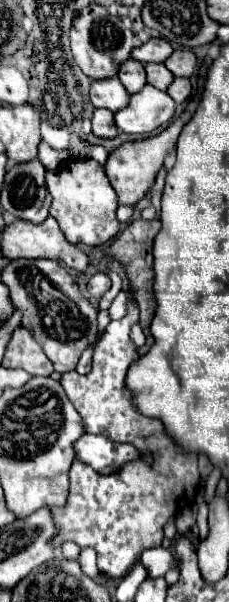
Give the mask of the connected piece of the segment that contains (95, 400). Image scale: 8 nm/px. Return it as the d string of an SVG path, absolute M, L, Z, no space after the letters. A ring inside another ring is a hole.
M126 300L126 308L126 316L112 320L98 340L92 370L84 376L74 370L64 372L60 384L80 412L86 432L102 434L116 444L128 442L140 452L140 458L108 476L96 474L90 466L74 462L68 472L70 492L66 504L50 508L56 526L50 544L58 548L62 542L72 540L76 544L92 546L98 552L98 568L108 578L124 578L144 550L162 544L166 522L178 514L178 506L194 500L200 484L196 456L180 452L168 434L164 434L160 420L138 414L128 398L128 390L124 390L126 370L130 362L138 358L138 350L130 340L130 328L140 320L140 308L134 300ZM148 454L152 456L152 464L146 462Z

